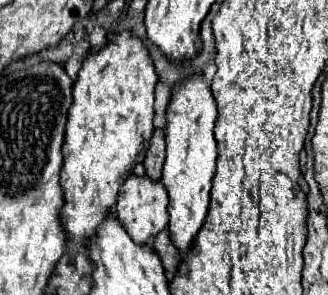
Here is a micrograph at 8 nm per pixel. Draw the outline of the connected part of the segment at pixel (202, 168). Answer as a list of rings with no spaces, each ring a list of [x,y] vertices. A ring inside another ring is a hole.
[[[191,76],[173,90],[167,106],[167,158],[161,182],[169,194],[169,238],[181,256],[195,244],[195,234],[199,234],[209,212],[209,190],[217,160],[217,142],[213,136],[215,118],[217,106],[203,76]]]

